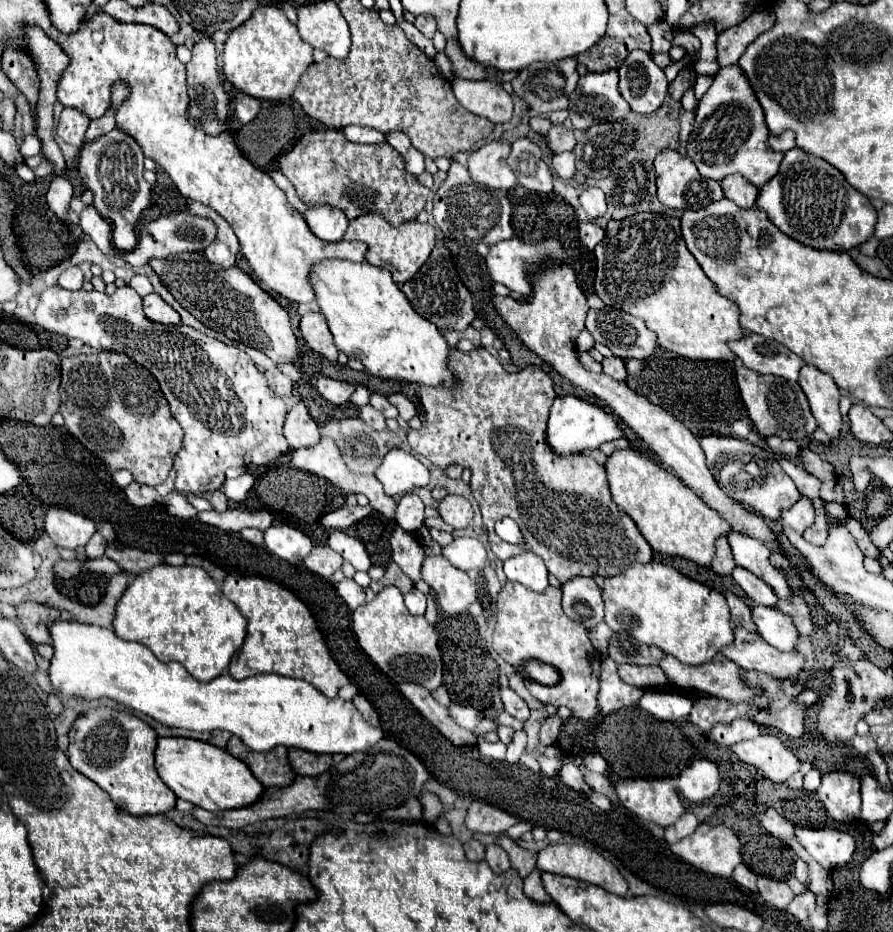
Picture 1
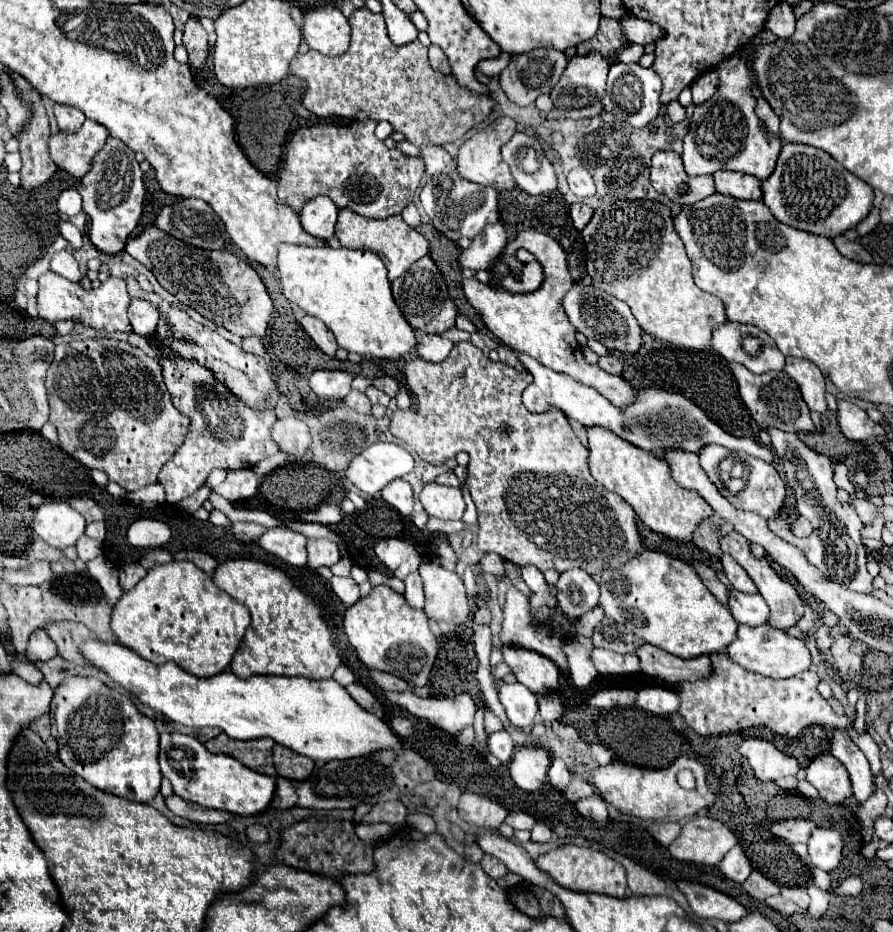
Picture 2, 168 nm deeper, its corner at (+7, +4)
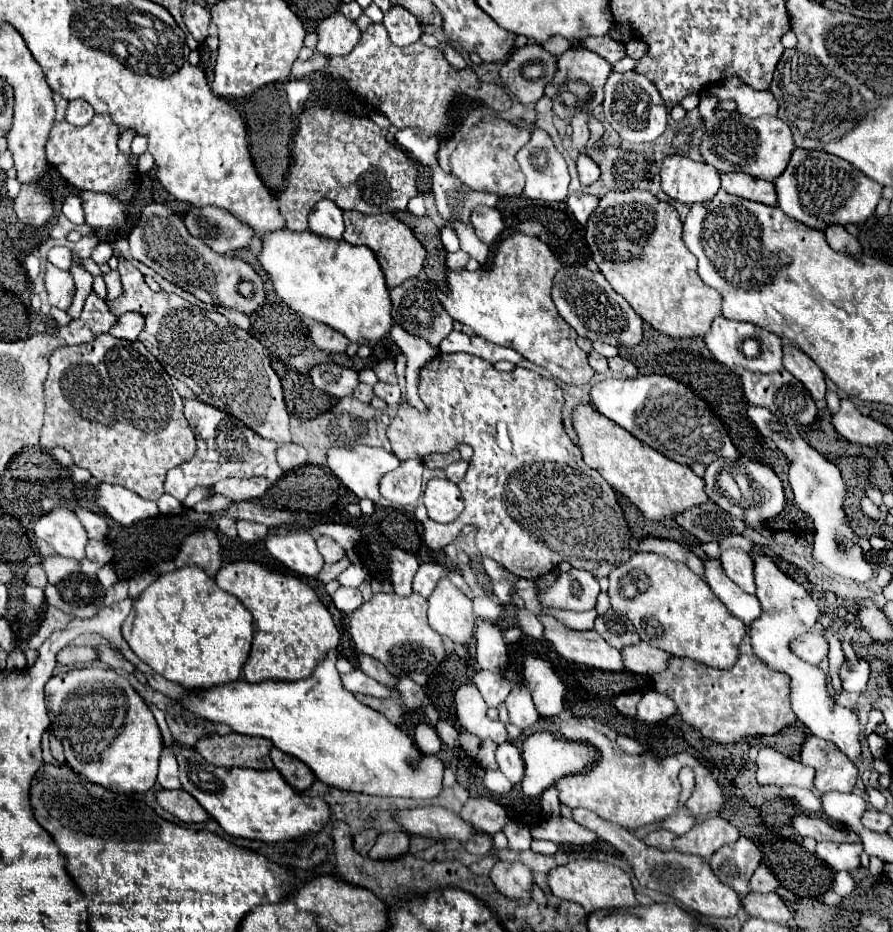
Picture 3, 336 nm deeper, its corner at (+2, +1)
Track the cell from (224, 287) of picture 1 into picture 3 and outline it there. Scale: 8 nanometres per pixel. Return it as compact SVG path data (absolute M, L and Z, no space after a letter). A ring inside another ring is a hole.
M151 203L141 211L137 225L129 233L129 247L131 247L133 259L145 263L153 271L157 271L163 279L189 291L191 295L195 295L199 301L207 305L213 305L213 307L223 305L251 317L265 301L263 279L249 263L237 257L225 257L211 251L207 245L203 245L203 241L191 237L187 229L183 227L183 221L177 215L173 215L173 211L165 205ZM239 281L255 283L255 295L251 299L245 299L243 295L239 295L237 291Z

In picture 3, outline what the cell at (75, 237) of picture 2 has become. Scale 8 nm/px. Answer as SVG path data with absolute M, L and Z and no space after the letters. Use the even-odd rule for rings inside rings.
M73 261L73 265L71 265L69 271L71 271L73 279L75 279L77 293L75 293L75 297L73 297L73 307L71 307L67 313L69 313L73 319L77 319L79 313L81 313L81 309L83 309L83 303L85 303L89 291L91 291L93 275L91 275L89 271L85 271L85 267L83 267L81 263L77 263L77 261Z

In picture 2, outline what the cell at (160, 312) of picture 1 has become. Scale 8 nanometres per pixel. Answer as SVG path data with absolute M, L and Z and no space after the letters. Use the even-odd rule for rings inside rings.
M132 300L128 306L128 318L134 334L150 336L150 332L154 332L154 324L158 324L158 310L144 300Z

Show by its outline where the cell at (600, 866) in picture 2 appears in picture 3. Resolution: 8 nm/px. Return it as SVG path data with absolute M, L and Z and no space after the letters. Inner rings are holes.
M573 859L565 865L559 865L547 873L547 883L549 883L551 893L555 897L575 901L587 913L603 909L603 907L609 909L609 907L633 907L633 905L637 905L629 875L619 867L605 863L605 861L597 861L597 859Z

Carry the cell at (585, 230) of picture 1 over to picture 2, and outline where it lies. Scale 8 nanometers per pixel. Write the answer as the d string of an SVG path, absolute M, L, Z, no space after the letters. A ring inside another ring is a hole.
M572 204L570 206L570 214L572 214L572 220L574 220L574 226L578 230L582 230L588 222L590 222L590 216L592 216L592 208L586 206L586 204Z

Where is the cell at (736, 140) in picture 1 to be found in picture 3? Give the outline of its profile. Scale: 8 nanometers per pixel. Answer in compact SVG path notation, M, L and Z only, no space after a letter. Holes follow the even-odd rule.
M701 97L699 113L705 121L705 133L699 143L699 153L703 157L703 163L715 167L719 175L729 171L743 171L753 177L773 181L785 171L795 145L789 127L779 117L749 119L745 115L739 115L737 111L723 111L717 109L715 97Z

